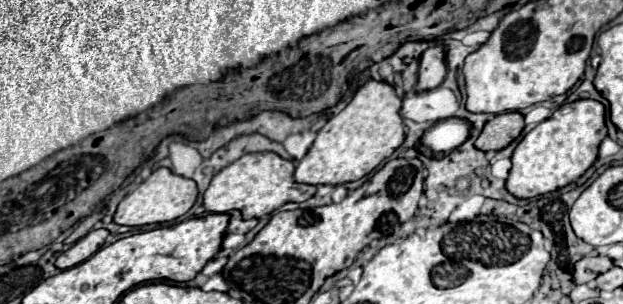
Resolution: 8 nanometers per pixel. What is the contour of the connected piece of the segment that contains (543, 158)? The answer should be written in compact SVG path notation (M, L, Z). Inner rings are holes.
M592 99L564 103L550 119L536 125L514 149L506 189L516 199L532 199L562 189L580 179L596 161L598 147L606 137L604 105Z

